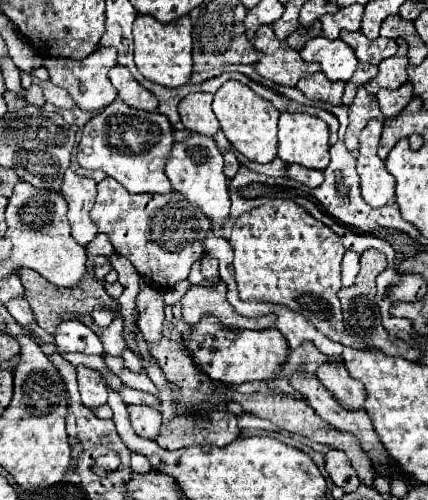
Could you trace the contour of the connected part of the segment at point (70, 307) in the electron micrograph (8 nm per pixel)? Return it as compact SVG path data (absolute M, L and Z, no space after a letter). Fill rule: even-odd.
M99 234L99 236L89 244L87 272L83 274L83 280L81 280L79 284L75 284L75 288L59 288L59 286L53 286L51 282L47 282L45 278L41 278L37 272L31 272L31 270L27 270L27 268L21 268L21 270L17 272L17 276L21 276L19 280L21 280L23 288L25 288L23 298L29 302L31 310L35 312L35 322L37 322L45 332L53 334L55 328L57 328L57 324L61 322L59 316L65 314L65 312L91 314L93 308L97 308L97 306L105 306L105 308L109 308L109 310L117 310L117 316L119 316L119 304L117 304L117 300L113 300L113 298L105 292L103 282L99 282L99 280L93 278L93 256L97 256L97 254L109 256L111 252L113 252L113 246L111 246L109 238L103 236L103 234Z

